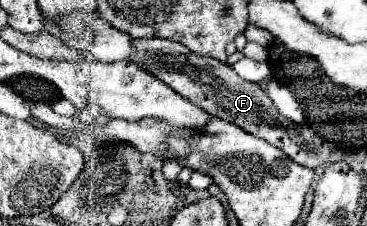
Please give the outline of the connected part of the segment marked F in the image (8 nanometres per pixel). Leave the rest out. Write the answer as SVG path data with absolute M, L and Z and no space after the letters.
M132 38L132 46L136 52L132 54L132 62L144 70L148 70L152 76L162 80L166 86L170 86L176 94L182 98L190 100L198 108L202 108L206 114L216 116L220 120L232 122L240 126L244 132L258 136L266 140L268 144L280 148L286 152L294 162L308 166L308 168L318 168L320 164L328 162L330 156L330 146L328 142L314 142L310 140L310 128L308 126L296 126L294 122L286 120L284 116L278 114L276 106L272 100L264 94L264 90L254 84L242 80L230 66L224 62L218 62L208 56L194 56L188 52L178 42L168 42L168 40L156 40L156 38Z

